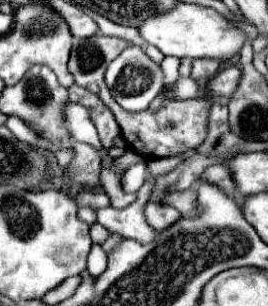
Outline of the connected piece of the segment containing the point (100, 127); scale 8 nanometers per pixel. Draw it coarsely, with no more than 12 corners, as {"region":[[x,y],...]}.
{"region":[[77,84],[71,98],[89,110],[105,150],[119,136],[119,124],[101,98]]}

